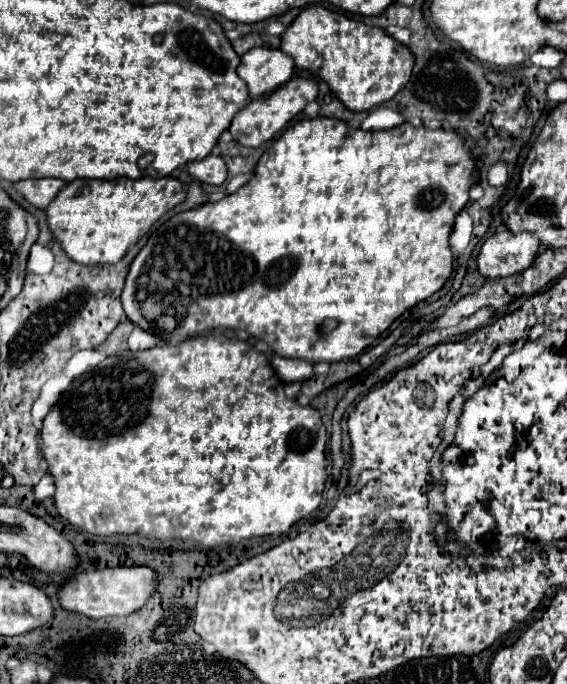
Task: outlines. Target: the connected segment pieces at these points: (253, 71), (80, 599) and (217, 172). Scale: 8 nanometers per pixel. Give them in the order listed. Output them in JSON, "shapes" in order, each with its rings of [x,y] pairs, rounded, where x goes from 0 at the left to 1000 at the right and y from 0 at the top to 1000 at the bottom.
{"shapes":[[[[444,70],[427,82],[427,94],[420,96],[420,111],[437,123],[444,143],[480,135],[511,117],[515,108],[519,88],[490,70]]],[[[261,827],[236,830],[183,830],[159,836],[134,836],[109,854],[102,865],[102,880],[120,895],[138,895],[155,904],[187,904],[187,901],[226,901],[236,892],[247,892],[257,877],[275,863],[275,836]]],[[[370,225],[363,228],[360,234],[353,237],[335,237],[332,240],[332,254],[342,260],[342,263],[353,263],[360,269],[374,269],[374,272],[388,272],[399,257],[402,257],[402,249],[399,249],[399,237],[392,228],[381,228],[381,225]]]]}

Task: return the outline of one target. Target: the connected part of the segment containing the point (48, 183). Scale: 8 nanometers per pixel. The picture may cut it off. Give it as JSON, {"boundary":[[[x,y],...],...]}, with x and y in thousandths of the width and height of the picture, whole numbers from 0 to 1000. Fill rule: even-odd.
{"boundary":[[[74,260],[74,263],[39,263],[28,269],[32,281],[42,284],[42,289],[67,301],[67,304],[81,304],[81,298],[88,298],[88,292],[95,292],[95,287],[102,287],[102,281],[116,272],[120,266],[113,263],[95,263],[95,260]]]}

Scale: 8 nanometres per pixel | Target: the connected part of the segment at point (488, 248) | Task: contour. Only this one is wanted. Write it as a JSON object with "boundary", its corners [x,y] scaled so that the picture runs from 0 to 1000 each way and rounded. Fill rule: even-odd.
{"boundary":[[[885,333],[868,342],[847,363],[843,395],[857,406],[903,404],[935,392],[949,374],[952,351],[942,339],[899,339]]]}

